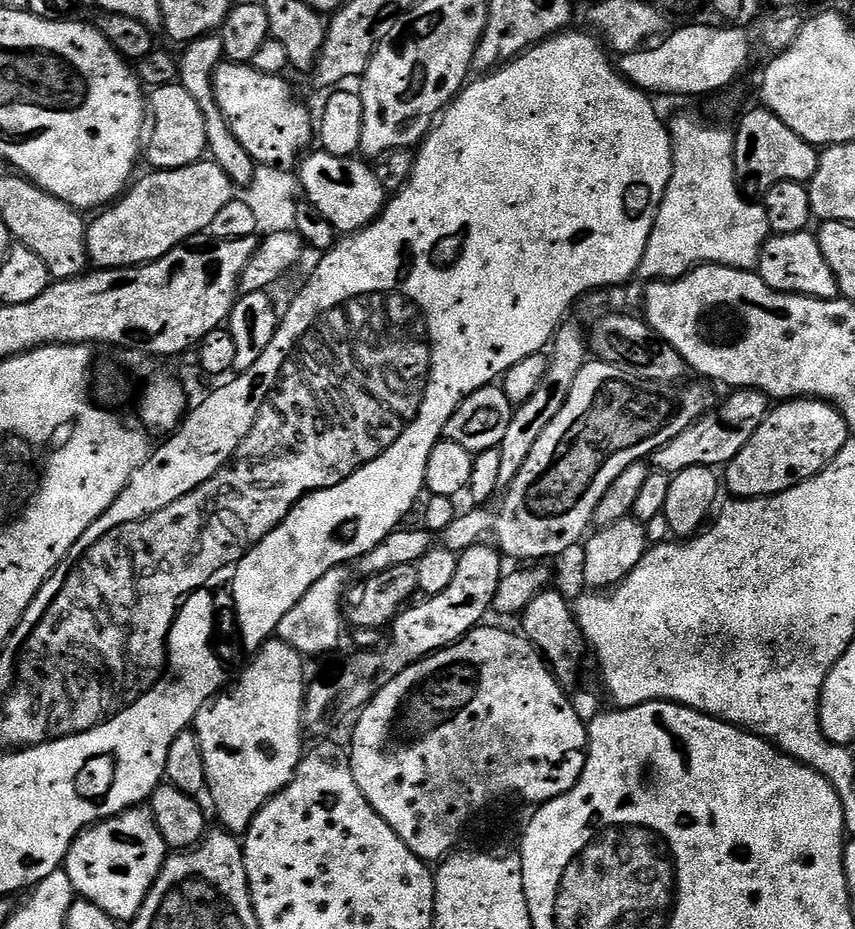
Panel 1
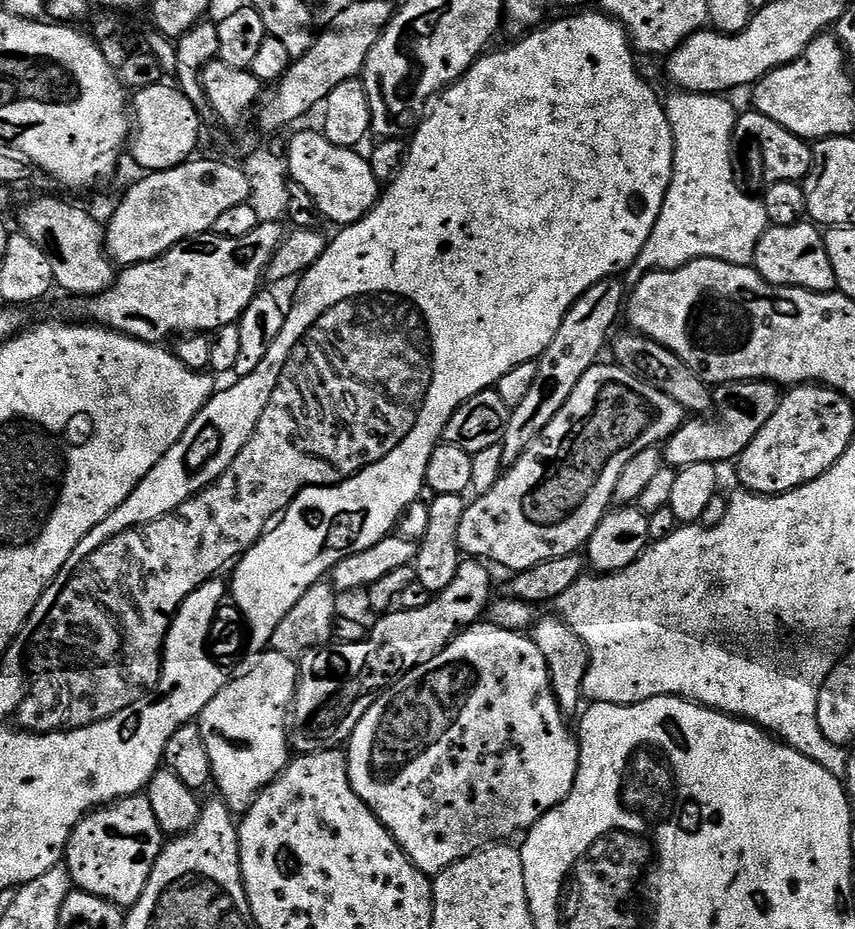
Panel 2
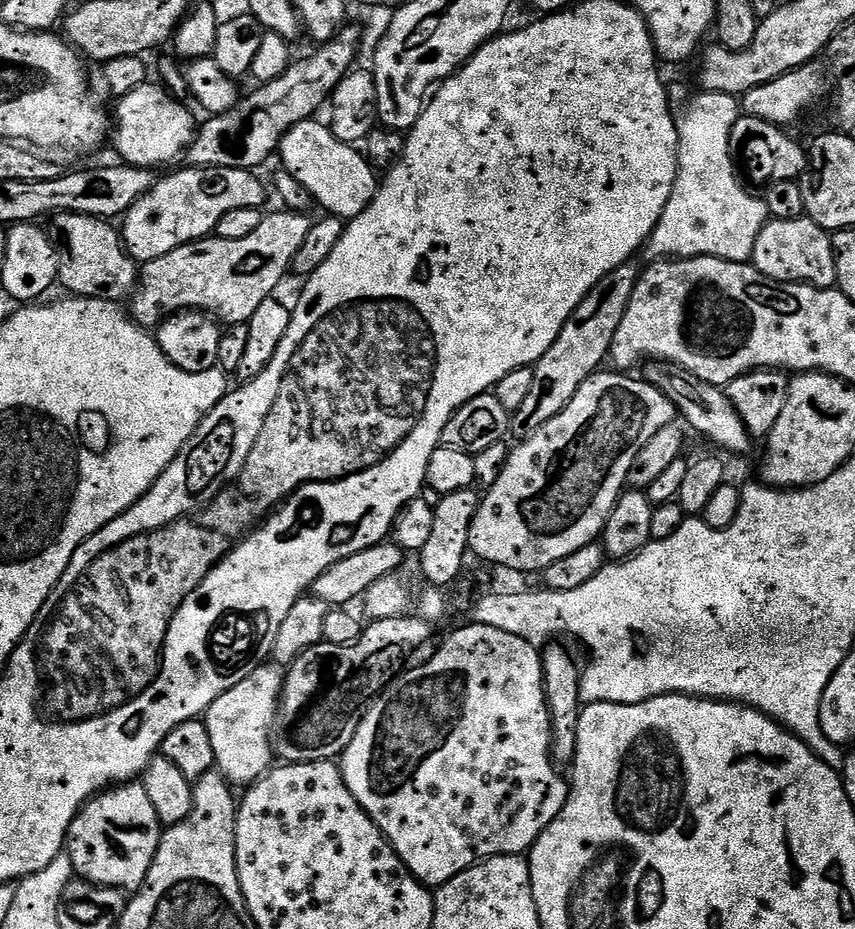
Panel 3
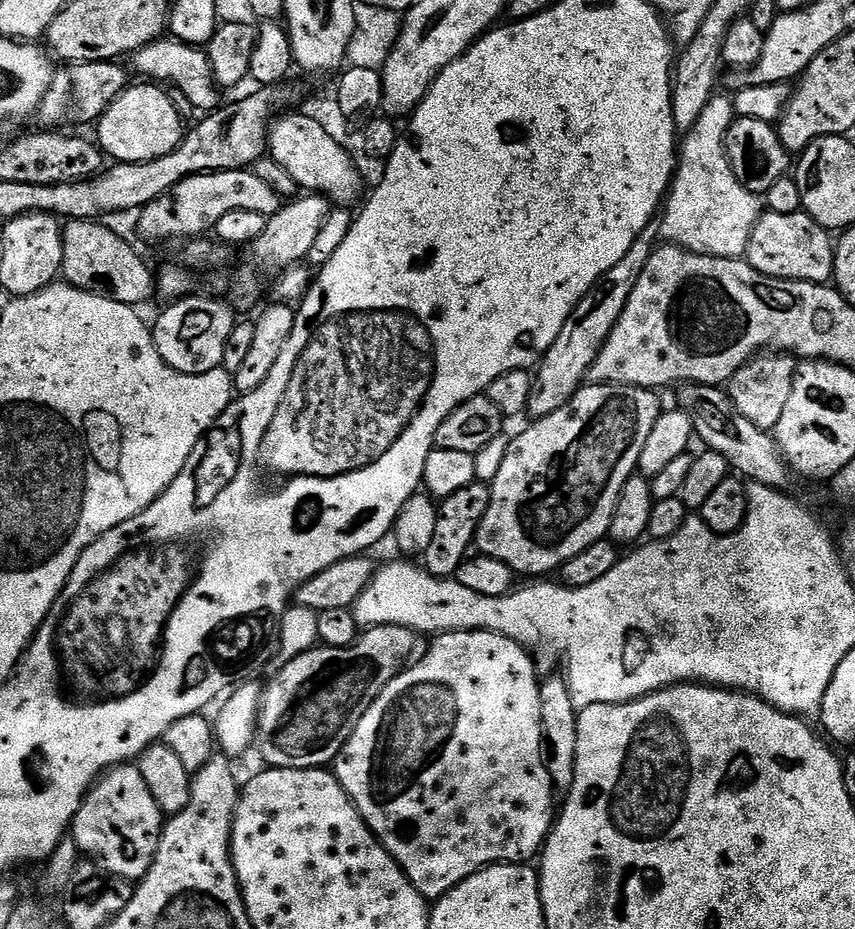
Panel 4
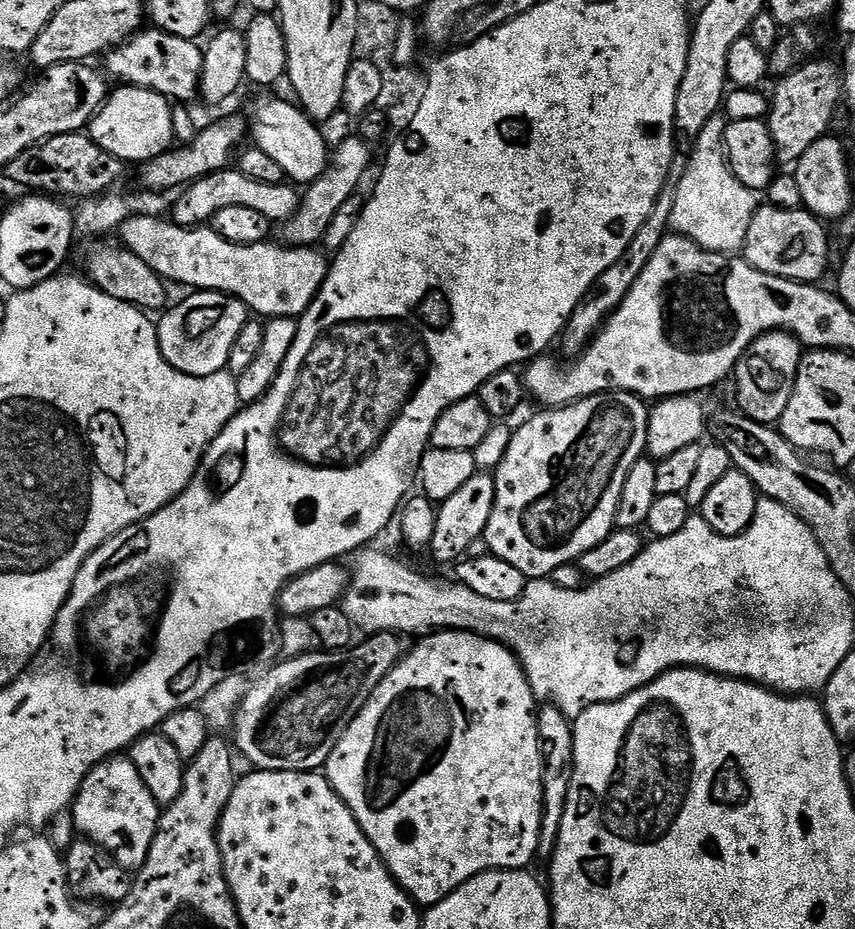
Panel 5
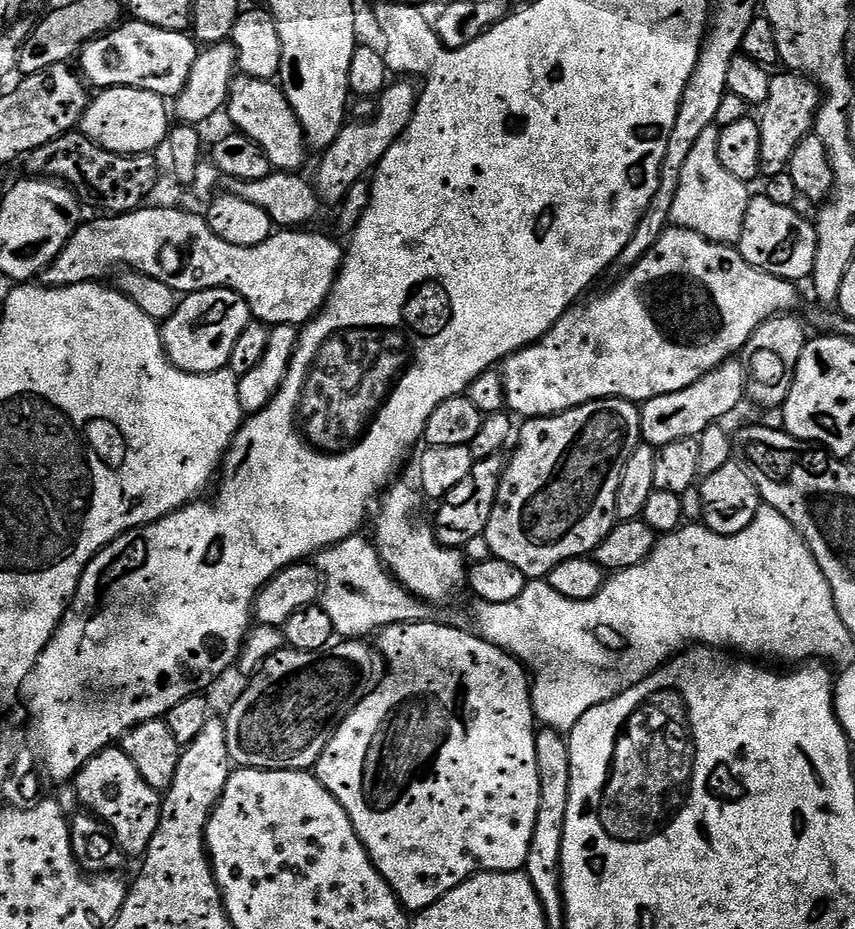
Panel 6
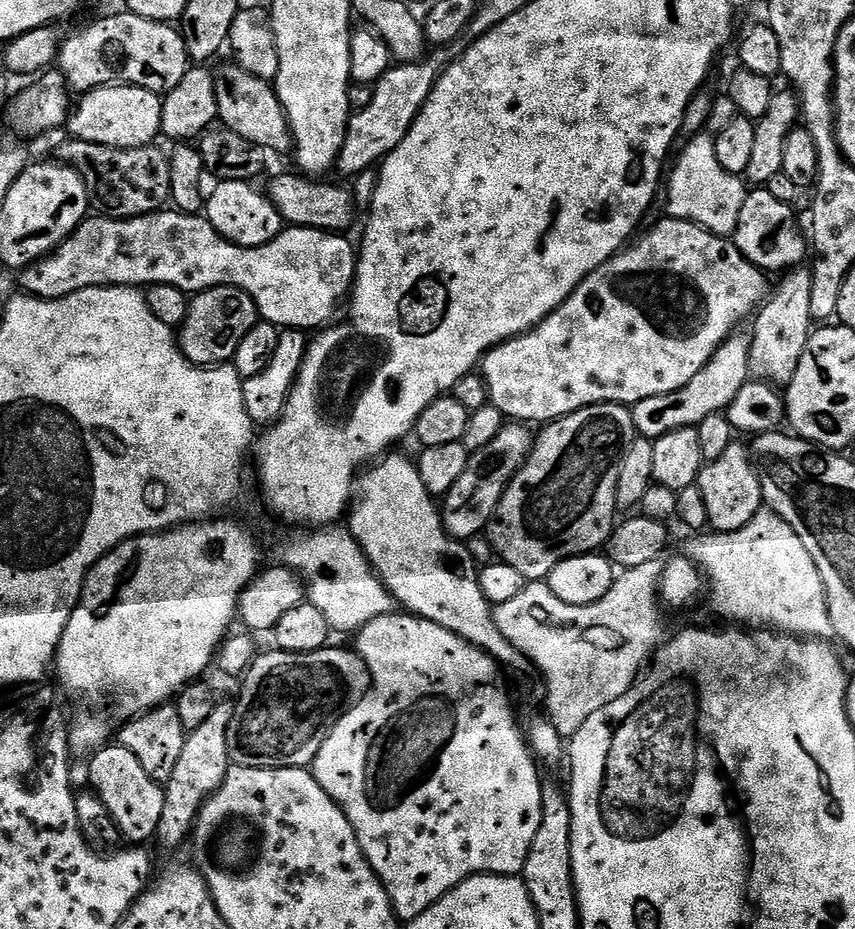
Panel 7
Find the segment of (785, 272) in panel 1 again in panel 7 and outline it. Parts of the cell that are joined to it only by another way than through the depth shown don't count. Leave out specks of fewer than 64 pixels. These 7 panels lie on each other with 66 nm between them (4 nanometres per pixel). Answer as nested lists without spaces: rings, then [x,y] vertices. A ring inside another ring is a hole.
[[[756,186],[745,195],[742,210],[738,214],[738,226],[734,233],[736,249],[751,264],[765,274],[783,274],[805,263],[810,252],[810,244],[800,233],[800,224],[796,221],[793,205],[778,202],[767,187]],[[804,255],[805,260],[804,260]]]

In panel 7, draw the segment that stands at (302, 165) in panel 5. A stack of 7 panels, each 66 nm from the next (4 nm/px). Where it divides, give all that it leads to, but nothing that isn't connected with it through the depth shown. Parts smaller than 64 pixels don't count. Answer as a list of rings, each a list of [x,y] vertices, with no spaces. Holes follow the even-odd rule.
[[[228,62],[225,68],[215,69],[214,75],[219,123],[234,134],[242,134],[242,138],[250,138],[250,142],[262,150],[287,153],[292,146],[292,133],[288,130],[288,120],[280,99],[276,97],[275,87],[267,80],[254,78],[254,74],[242,70],[234,62]]]

